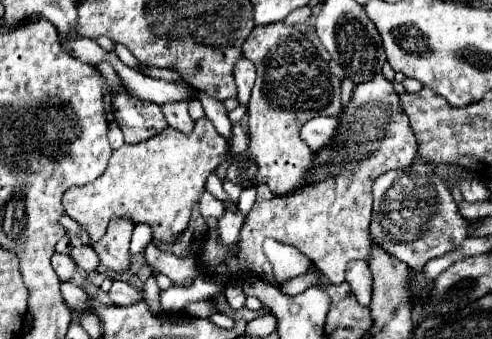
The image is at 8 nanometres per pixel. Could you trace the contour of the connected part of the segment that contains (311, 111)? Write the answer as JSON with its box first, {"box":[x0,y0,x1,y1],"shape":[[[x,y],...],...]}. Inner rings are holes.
{"box":[228,23,342,195],"shape":[[[280,23],[254,27],[244,43],[244,57],[256,65],[256,83],[248,107],[250,145],[246,155],[236,155],[230,163],[228,179],[240,187],[266,183],[276,195],[296,189],[312,169],[314,153],[298,139],[300,127],[316,113],[336,117],[342,111],[340,79],[330,73],[328,63],[318,55],[312,41],[298,29]]]}

